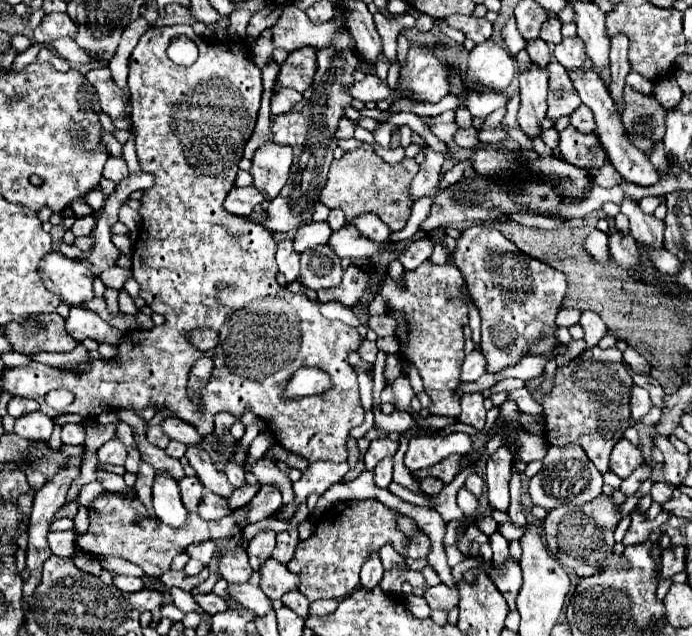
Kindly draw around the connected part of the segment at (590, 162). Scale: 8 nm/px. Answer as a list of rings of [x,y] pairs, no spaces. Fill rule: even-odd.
[[[566,127],[560,133],[560,155],[564,161],[582,169],[598,169],[606,163],[608,157],[594,133],[584,135],[572,127]]]

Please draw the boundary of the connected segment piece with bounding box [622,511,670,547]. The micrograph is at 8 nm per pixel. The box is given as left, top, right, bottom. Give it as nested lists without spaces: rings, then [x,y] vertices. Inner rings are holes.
[[[634,511],[634,513],[632,513],[632,525],[630,525],[630,529],[628,529],[628,533],[626,533],[626,537],[624,537],[622,543],[628,547],[628,545],[636,545],[636,543],[648,541],[648,535],[650,535],[656,527],[660,527],[668,517],[670,517],[668,513],[660,513],[654,521],[650,521],[650,519],[646,519],[644,513]]]

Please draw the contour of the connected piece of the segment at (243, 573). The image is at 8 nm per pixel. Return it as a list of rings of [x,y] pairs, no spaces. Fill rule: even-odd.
[[[230,549],[220,557],[218,573],[228,583],[244,583],[252,575],[252,567],[248,565],[248,557],[242,549]]]

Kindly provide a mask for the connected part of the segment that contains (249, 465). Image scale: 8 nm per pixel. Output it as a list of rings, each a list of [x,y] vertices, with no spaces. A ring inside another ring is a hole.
[[[246,451],[246,457],[244,457],[244,469],[254,473],[256,479],[260,483],[268,483],[268,485],[280,485],[282,489],[282,497],[284,497],[284,505],[292,503],[292,481],[286,477],[286,473],[282,473],[274,461],[268,461],[268,459],[258,459],[258,461],[250,461],[248,457],[248,451]]]

